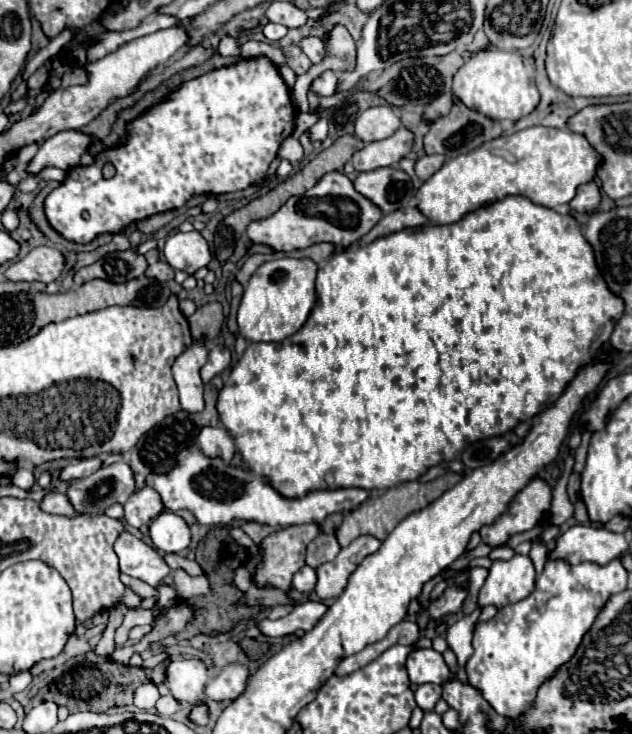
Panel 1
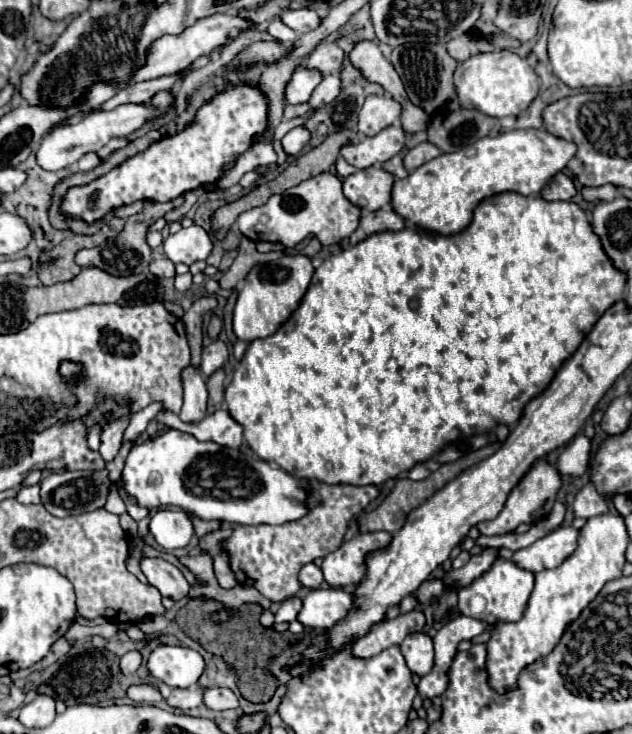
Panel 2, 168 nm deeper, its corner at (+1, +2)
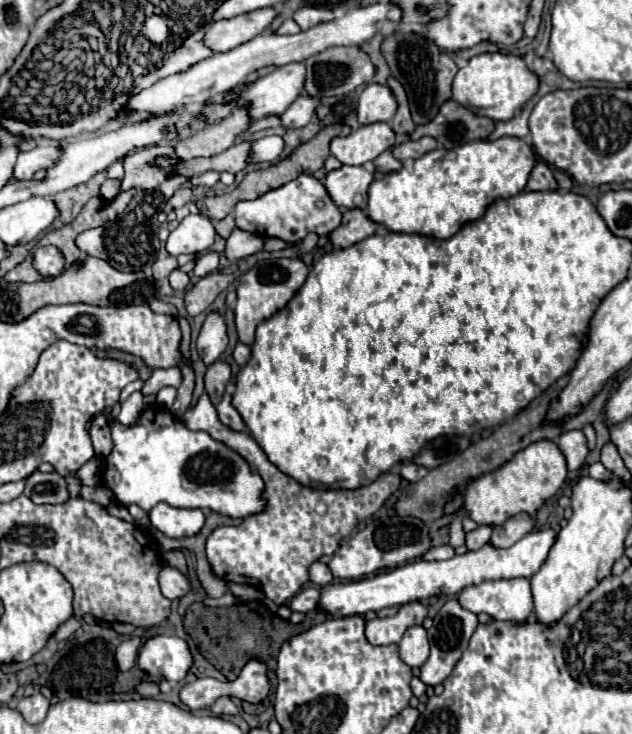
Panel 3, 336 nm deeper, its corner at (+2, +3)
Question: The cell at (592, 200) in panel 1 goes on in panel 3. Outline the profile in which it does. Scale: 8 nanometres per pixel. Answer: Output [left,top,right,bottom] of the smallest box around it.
[525,162,557,192]

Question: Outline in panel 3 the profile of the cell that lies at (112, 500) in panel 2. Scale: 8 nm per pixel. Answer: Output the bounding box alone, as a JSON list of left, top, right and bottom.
[81,486,113,506]

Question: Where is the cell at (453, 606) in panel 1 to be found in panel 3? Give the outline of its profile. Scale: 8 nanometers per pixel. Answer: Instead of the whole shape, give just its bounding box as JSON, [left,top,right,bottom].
[491,512,537,548]

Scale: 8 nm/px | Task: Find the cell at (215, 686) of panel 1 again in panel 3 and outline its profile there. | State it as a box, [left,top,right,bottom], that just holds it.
[211,698,239,716]

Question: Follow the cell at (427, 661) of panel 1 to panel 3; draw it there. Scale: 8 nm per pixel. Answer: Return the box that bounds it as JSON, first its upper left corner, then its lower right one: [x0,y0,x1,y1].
[399,626,430,666]

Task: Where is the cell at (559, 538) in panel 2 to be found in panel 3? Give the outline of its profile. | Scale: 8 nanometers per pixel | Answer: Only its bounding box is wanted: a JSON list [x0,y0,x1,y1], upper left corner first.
[319,530,555,616]

